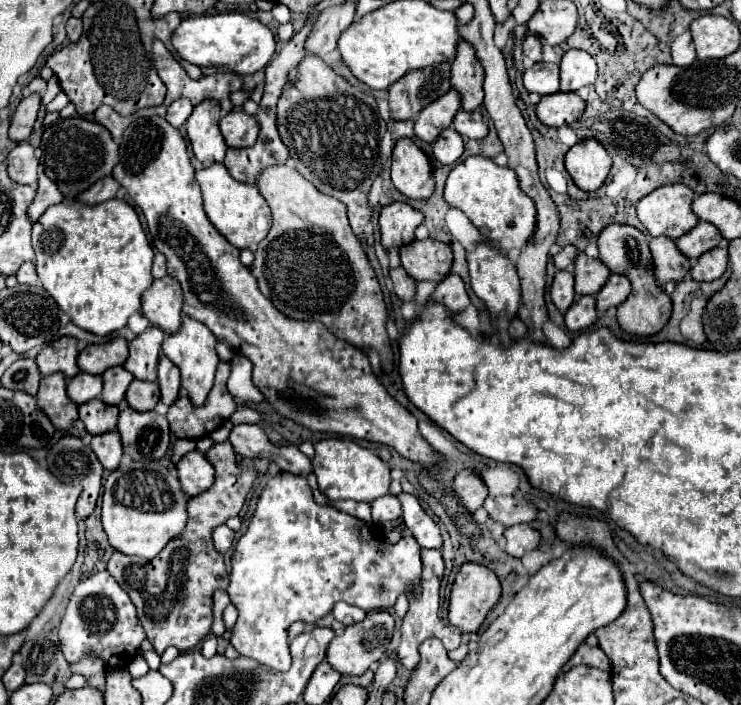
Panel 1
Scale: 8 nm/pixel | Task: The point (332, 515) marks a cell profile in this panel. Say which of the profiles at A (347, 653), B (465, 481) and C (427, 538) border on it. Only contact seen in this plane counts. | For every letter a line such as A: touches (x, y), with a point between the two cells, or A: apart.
A: touches (377, 610)
B: apart
C: touches (414, 539)

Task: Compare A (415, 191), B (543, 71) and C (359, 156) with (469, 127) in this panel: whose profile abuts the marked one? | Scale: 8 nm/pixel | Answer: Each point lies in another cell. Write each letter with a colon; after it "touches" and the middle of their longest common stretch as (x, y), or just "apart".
A: apart
B: apart
C: apart

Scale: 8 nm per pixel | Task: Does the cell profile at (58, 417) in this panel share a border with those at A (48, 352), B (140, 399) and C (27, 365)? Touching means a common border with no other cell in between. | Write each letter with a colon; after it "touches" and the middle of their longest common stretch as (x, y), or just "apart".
A: touches (55, 373)
B: apart
C: touches (38, 386)

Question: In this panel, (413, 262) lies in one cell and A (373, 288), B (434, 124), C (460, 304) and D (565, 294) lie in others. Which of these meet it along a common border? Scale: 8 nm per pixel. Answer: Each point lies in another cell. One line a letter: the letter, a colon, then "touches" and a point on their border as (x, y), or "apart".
A: apart
B: apart
C: touches (444, 278)
D: apart

